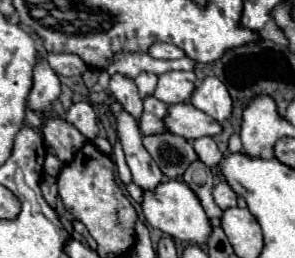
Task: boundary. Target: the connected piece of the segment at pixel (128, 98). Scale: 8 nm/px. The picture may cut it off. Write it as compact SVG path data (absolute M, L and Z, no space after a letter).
M113 75L109 81L109 89L115 95L115 99L121 103L123 111L127 111L129 115L133 115L139 121L139 117L143 113L143 101L137 93L133 79L127 79L123 75Z

